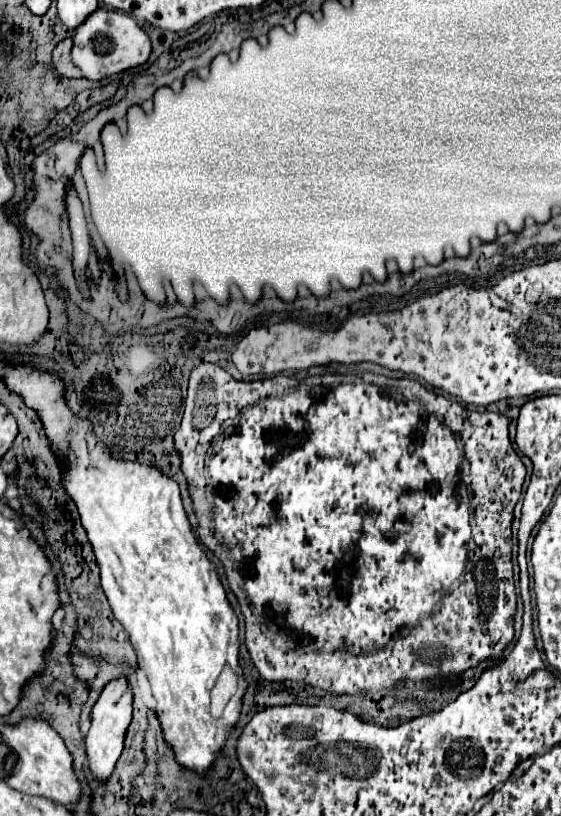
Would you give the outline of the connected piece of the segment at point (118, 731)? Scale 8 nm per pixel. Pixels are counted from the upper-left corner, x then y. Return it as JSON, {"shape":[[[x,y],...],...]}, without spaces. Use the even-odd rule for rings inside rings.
{"shape":[[[120,676],[120,678],[110,680],[104,686],[98,702],[92,708],[92,726],[86,734],[86,754],[88,754],[88,760],[90,760],[92,774],[102,782],[108,780],[108,776],[114,770],[116,760],[122,754],[124,736],[126,736],[126,730],[128,730],[130,720],[132,720],[132,702],[134,702],[132,686],[130,686],[126,676]]]}

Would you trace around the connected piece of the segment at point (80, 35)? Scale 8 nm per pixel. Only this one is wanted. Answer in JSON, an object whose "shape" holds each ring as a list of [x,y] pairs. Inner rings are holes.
{"shape":[[[98,8],[94,14],[88,16],[88,20],[82,26],[74,30],[72,60],[84,72],[84,78],[94,82],[120,74],[128,68],[146,64],[150,52],[152,52],[152,44],[148,34],[136,24],[134,18],[116,10],[108,12],[104,8]]]}

